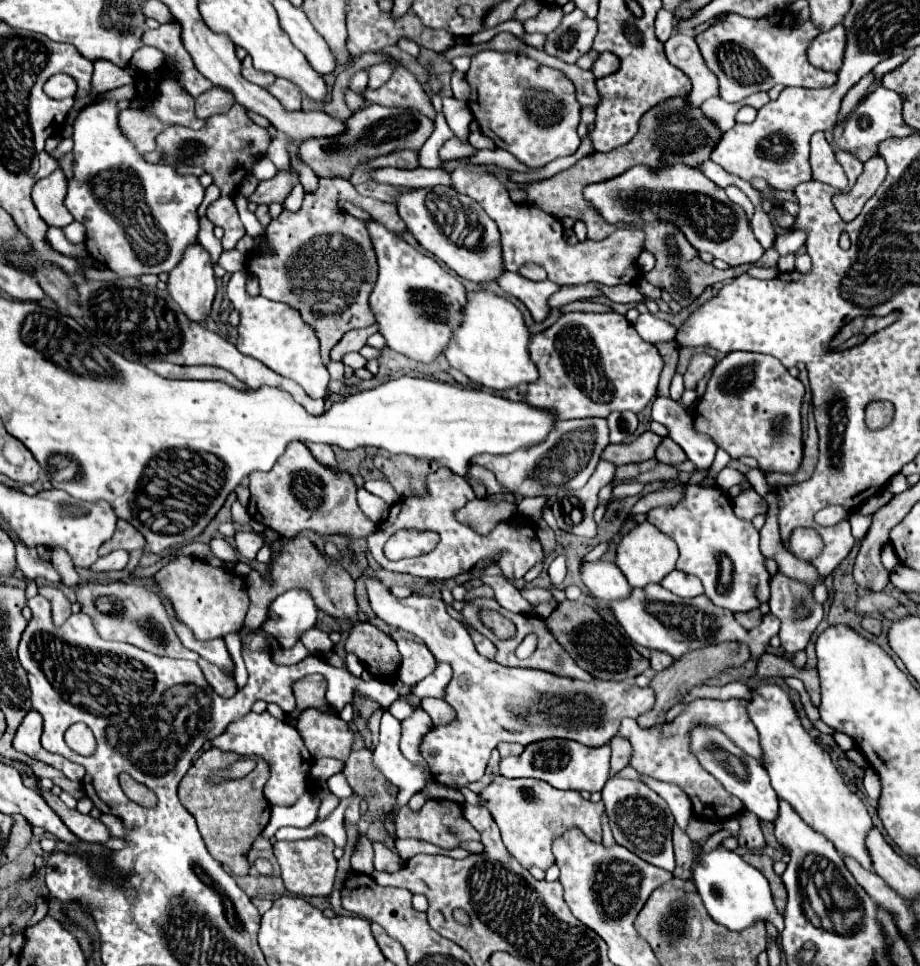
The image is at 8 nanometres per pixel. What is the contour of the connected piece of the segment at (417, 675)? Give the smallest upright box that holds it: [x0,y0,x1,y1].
[398,639,434,697]

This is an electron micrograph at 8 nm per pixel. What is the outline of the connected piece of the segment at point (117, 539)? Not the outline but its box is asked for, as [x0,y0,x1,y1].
[100,519,146,555]

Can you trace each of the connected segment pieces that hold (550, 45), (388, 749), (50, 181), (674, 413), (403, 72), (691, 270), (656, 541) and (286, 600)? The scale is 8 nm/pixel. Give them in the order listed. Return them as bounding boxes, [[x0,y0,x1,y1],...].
[[544,9,598,63],[372,711,426,819],[32,167,74,227],[652,397,716,469],[362,67,436,119],[642,223,750,307],[616,521,678,587],[262,589,318,649]]

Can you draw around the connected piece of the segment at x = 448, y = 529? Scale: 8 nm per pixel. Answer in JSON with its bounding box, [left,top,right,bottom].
[368,467,544,581]

